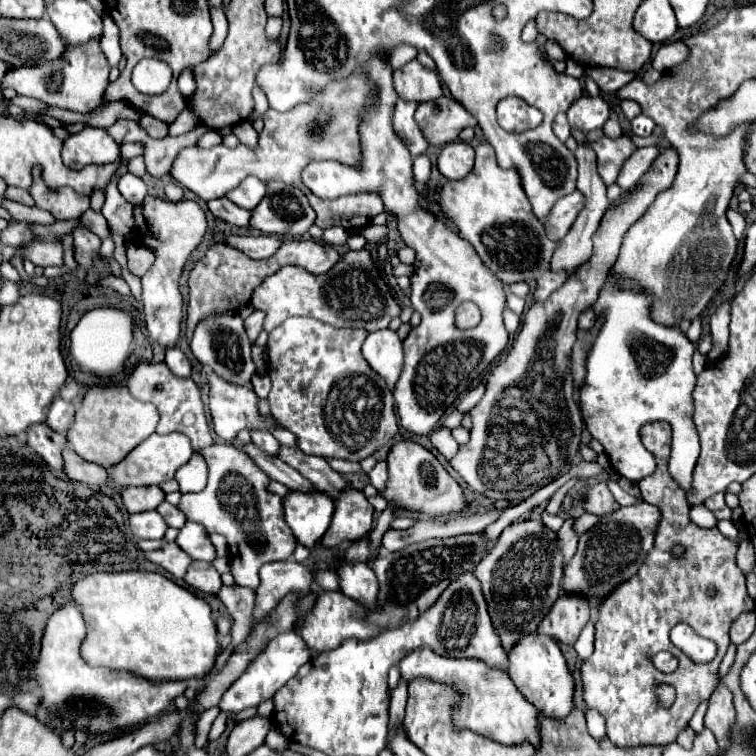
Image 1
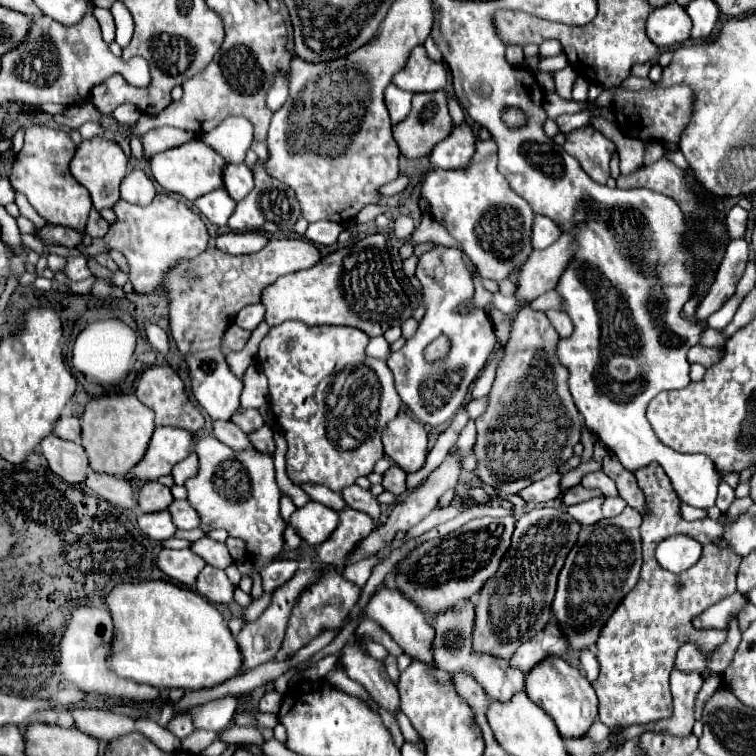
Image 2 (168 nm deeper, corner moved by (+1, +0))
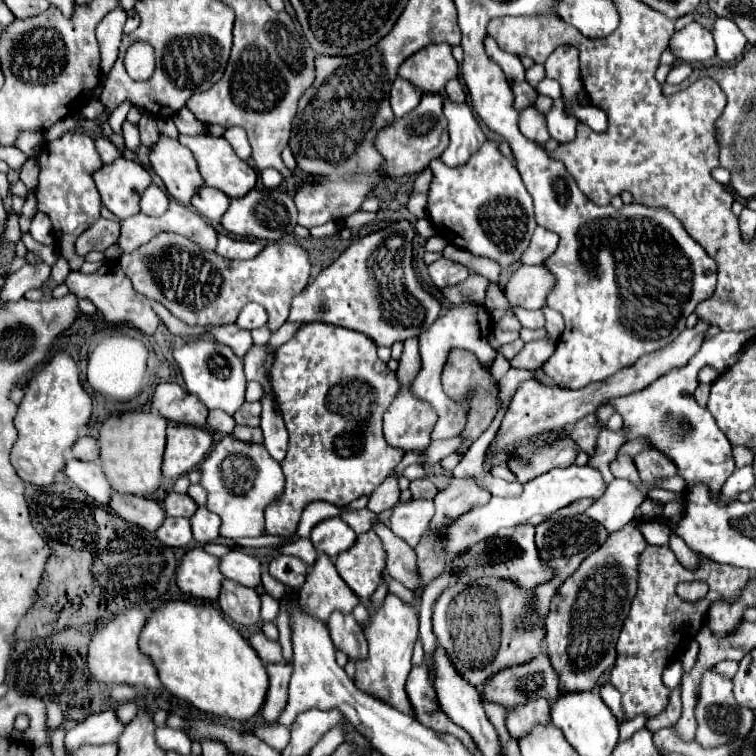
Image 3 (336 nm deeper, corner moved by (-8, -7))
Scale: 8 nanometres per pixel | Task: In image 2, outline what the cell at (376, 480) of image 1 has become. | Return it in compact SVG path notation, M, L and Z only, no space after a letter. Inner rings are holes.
M392 465L384 475L382 475L382 487L394 495L400 495L406 491L406 475L398 465Z

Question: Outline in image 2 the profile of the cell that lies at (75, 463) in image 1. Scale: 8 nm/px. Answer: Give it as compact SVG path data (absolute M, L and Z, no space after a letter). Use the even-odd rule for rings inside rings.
M90 473L84 479L84 485L90 487L94 493L102 495L104 499L108 499L110 503L116 503L120 507L132 509L136 505L128 481L124 481L120 477L112 477L106 473Z

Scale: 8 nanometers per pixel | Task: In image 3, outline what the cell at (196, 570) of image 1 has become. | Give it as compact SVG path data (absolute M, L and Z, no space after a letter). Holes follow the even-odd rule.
M225 580L219 596L219 608L233 622L243 626L255 626L259 622L261 598L253 588L245 588L241 584L237 586L235 582Z

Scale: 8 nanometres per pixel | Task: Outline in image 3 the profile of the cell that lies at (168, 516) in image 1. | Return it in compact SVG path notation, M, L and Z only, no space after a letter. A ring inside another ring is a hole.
M201 506L191 518L193 536L197 542L217 540L219 538L219 526L221 526L221 518L217 514L209 512L205 506Z

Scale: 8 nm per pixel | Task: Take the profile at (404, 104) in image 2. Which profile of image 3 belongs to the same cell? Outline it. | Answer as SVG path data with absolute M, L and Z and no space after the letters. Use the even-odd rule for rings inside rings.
M399 76L391 86L391 108L393 108L395 116L399 118L399 116L405 116L407 112L411 112L419 104L421 96L423 96L423 92L417 86L413 86L409 80Z

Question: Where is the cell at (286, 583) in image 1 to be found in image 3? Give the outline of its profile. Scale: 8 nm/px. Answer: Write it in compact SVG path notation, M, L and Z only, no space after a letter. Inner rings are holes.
M277 554L269 562L269 572L273 574L273 578L283 582L287 588L299 588L305 582L307 570L309 566L301 558L289 554Z

